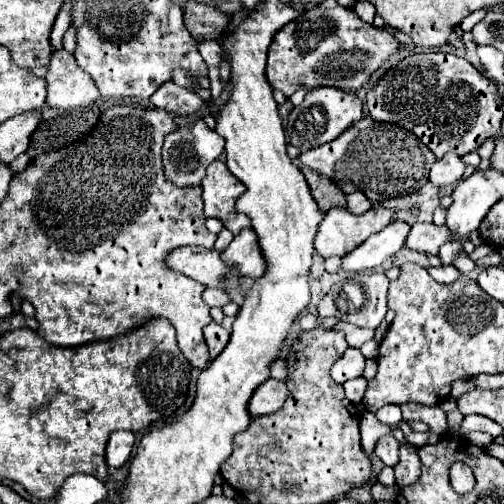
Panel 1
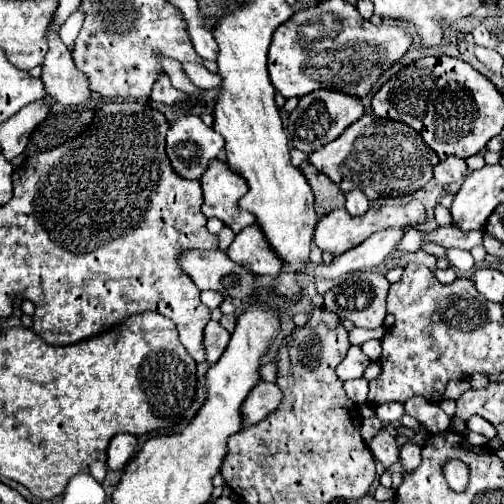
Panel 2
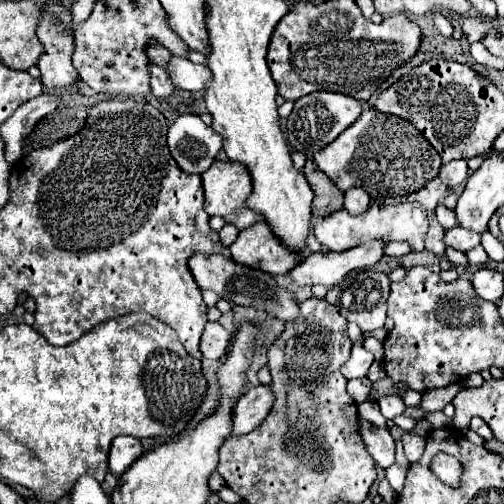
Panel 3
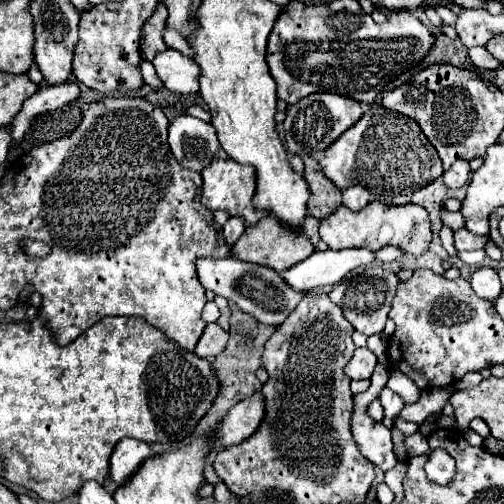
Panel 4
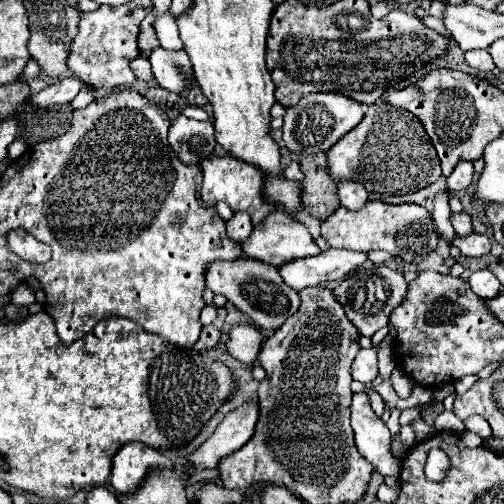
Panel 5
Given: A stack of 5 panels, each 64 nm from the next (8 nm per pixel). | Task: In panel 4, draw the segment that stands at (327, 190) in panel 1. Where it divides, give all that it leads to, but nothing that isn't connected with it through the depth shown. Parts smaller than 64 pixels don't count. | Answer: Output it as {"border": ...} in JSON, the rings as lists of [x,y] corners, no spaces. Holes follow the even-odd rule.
{"border":[[[306,156],[304,158],[304,180],[310,186],[310,200],[308,200],[308,214],[312,214],[314,218],[326,218],[330,216],[336,208],[342,206],[342,196],[338,190],[338,202],[336,202],[336,184],[326,178],[326,174],[322,172],[320,164]]]}

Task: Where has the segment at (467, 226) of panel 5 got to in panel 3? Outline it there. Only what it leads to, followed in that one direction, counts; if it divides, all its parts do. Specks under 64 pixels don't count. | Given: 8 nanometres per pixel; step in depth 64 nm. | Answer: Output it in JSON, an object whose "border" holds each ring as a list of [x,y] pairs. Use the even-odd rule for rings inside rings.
{"border":[[[438,206],[436,208],[436,218],[442,224],[442,228],[446,228],[446,230],[450,230],[450,228],[454,228],[454,226],[460,224],[458,218],[456,218],[456,214],[452,210],[448,210],[446,206]]]}

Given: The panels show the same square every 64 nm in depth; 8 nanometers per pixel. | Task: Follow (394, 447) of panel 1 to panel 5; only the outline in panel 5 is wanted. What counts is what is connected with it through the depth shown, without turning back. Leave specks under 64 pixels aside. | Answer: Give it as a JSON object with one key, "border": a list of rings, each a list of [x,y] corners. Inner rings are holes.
{"border":[[[354,394],[352,398],[352,428],[358,452],[382,476],[398,478],[401,462],[390,454],[390,432],[382,418],[374,414],[366,394]]]}

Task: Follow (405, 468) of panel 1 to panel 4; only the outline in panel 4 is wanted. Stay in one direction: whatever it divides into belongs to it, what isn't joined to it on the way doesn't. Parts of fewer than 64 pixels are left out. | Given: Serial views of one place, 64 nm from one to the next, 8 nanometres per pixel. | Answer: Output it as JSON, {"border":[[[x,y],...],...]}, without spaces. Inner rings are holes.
{"border":[[[418,432],[408,436],[404,442],[406,442],[406,448],[408,448],[408,456],[416,456],[416,454],[426,454],[428,452],[428,442]]]}

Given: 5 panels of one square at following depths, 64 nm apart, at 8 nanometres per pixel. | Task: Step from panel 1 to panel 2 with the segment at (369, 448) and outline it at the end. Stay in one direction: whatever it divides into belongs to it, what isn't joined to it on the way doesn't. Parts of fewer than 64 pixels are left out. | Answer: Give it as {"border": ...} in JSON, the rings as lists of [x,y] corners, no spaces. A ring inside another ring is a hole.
{"border":[[[364,418],[362,420],[362,438],[368,442],[378,430],[382,430],[382,422],[378,418]]]}

